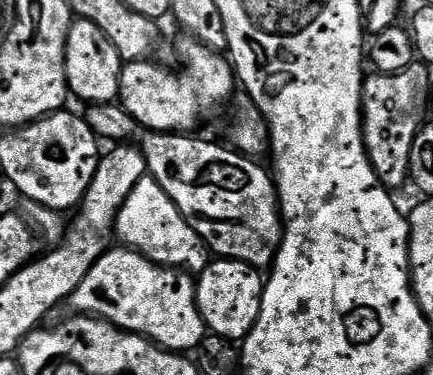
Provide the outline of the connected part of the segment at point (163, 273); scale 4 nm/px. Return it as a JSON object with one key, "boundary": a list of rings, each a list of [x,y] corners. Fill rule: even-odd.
{"boundary":[[[107,248],[105,253],[96,259],[83,282],[68,298],[68,305],[74,308],[71,310],[78,315],[100,317],[127,333],[138,333],[172,353],[185,354],[187,351],[197,350],[198,344],[206,338],[208,330],[198,310],[198,287],[195,278],[187,270],[149,261],[136,249],[117,248]]]}

